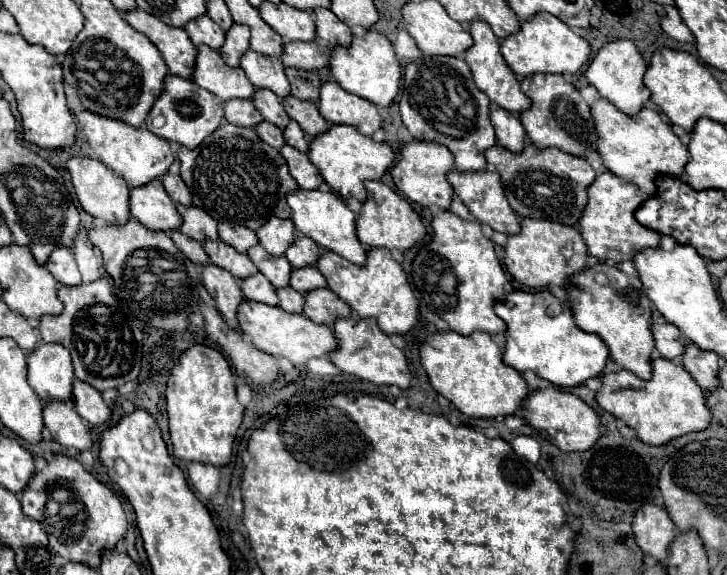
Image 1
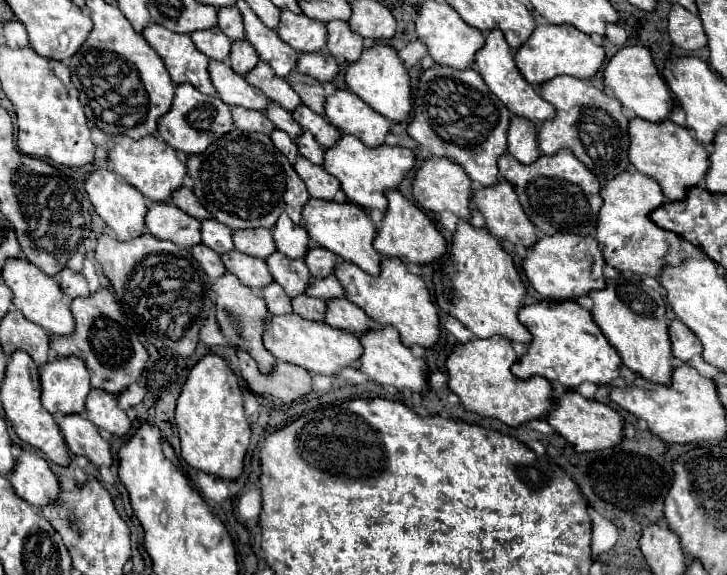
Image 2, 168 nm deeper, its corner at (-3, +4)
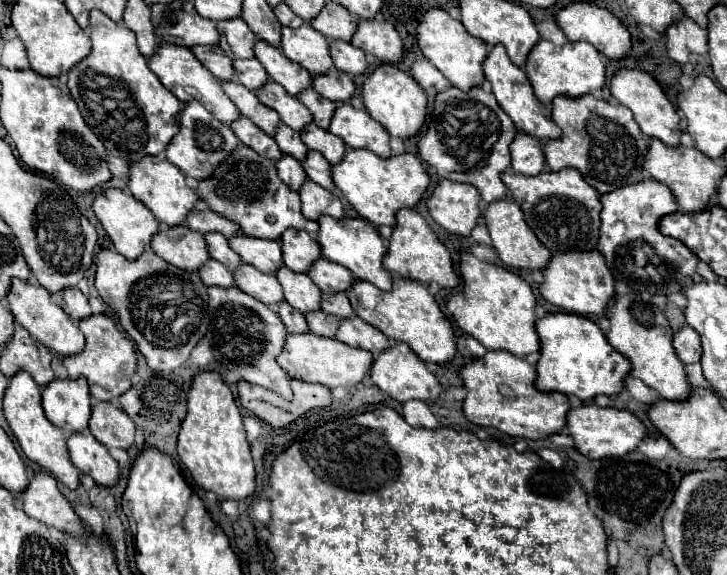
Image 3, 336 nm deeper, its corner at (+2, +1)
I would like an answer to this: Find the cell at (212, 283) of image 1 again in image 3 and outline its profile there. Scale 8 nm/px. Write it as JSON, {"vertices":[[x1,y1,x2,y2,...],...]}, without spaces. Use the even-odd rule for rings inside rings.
{"vertices":[[208,287,208,297,208,311,212,315,212,321,206,339,210,341,214,349,214,359,220,363,220,367,236,371,244,381,266,387,270,391,280,393,284,399,290,399,292,377,288,377,276,361,276,357,282,353,288,335,286,327,278,319,278,313,274,313,268,305,260,303,258,299,246,295,238,287]]}

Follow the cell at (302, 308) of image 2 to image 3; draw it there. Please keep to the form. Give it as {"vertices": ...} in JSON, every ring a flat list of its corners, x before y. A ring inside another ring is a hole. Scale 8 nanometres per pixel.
{"vertices":[[316,311,316,313,306,313,306,321,310,327,310,333,320,335,320,337,334,337,338,331,338,323,342,323,340,317,328,315,324,311]]}

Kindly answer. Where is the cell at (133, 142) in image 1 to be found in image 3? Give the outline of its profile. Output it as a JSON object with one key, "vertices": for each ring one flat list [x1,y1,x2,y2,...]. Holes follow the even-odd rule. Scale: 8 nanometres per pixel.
{"vertices":[[158,155,156,157,146,157,146,159,130,165,128,189,166,227,178,227,178,225,182,225,186,221,188,213,192,213,192,209,196,209,196,205,200,201,200,197,186,185,182,171,178,171,178,167,174,167,164,157,158,157]]}

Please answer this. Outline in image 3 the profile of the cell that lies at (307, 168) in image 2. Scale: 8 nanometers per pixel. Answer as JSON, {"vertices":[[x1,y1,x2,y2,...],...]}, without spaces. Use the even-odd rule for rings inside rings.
{"vertices":[[310,179,304,183,300,191,300,199,302,199,302,213,310,221,318,221,322,215,330,215,334,219,344,217,344,209,338,195,332,191,326,191,324,187,316,185]]}

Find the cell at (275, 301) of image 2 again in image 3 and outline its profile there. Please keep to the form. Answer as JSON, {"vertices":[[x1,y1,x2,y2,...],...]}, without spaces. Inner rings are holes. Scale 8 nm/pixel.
{"vertices":[[286,301,278,305,278,317,286,325,288,333,308,333,308,323,306,323,304,313,292,309]]}

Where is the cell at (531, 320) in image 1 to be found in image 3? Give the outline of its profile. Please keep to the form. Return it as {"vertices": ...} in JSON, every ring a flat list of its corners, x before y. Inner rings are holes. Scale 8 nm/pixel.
{"vertices":[[550,313,544,319,538,321,536,331,540,335,540,361,536,365,538,379,536,389,538,391,558,391,564,395,576,395,582,401,590,401,596,395,618,395,624,389,624,379,628,377,632,365,630,361,618,353,602,333,602,329,588,317,576,315,576,313]]}

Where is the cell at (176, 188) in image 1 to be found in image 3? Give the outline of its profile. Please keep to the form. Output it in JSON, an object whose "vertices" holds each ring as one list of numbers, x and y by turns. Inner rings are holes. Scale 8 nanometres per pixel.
{"vertices":[[206,209,206,211,194,211,194,215,190,215,186,219,186,225,192,229,192,231,198,231,198,233,212,233,212,231,218,231,222,233,226,239,232,239,234,235,240,233,240,227,238,223]]}

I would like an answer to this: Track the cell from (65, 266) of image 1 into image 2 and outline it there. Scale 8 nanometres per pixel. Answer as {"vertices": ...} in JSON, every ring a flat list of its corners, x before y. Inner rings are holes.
{"vertices":[[65,268,63,272,57,274,57,280,63,288,63,292,71,298,77,298,77,296,87,296,89,294,89,286,87,286,87,280,81,272,73,272,69,268]]}

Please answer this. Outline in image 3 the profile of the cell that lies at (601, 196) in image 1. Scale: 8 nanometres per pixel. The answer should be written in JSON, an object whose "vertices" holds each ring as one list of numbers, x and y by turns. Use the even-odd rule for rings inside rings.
{"vertices":[[644,179,634,185,620,187,600,197,602,201,602,227,598,251,604,255,608,269,616,281,626,283,638,293,672,295,688,287,696,277,698,257,678,239,660,233,658,223,664,215,678,211,678,203,672,191,656,181]]}

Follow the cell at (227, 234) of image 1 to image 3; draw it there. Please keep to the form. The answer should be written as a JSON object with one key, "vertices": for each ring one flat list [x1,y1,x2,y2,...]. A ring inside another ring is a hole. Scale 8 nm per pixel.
{"vertices":[[238,235,230,239,230,247,242,257,244,263,254,265,262,273,276,273,278,267,284,265,282,261,282,245,280,241,264,241,256,237]]}

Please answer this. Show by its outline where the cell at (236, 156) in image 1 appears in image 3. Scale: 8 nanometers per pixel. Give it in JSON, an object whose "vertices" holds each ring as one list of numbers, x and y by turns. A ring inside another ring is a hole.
{"vertices":[[238,145,238,149,230,155,230,159,226,159,226,163,222,163,214,175,210,179,204,179,198,183,198,193,200,193,200,199,214,211,214,213,220,213,228,219,234,219,240,227,242,227,242,233,248,235,248,237,260,237,260,239,280,239,282,233,286,229,302,229,306,233,318,233,318,223,316,221,308,221,304,219,302,211,300,211,300,197,298,193,290,191,280,179,278,179,278,173,276,173,276,165,272,165,270,159,258,155,256,151,252,151,250,147,246,145]]}

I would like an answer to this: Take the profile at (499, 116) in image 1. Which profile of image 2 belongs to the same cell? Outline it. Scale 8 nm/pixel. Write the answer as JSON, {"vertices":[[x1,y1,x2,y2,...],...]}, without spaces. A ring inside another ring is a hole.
{"vertices":[[513,116,507,130,507,150,521,164,535,162,541,154,537,146,537,126,527,118]]}

